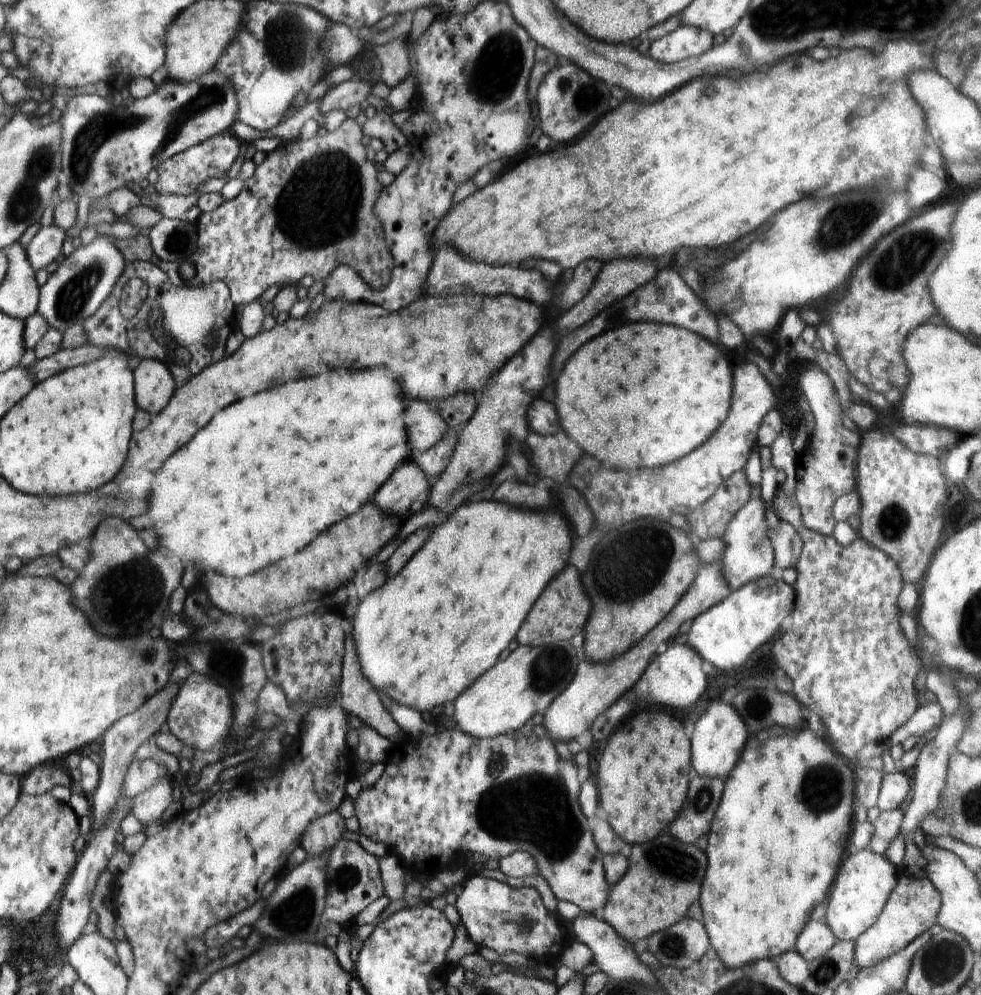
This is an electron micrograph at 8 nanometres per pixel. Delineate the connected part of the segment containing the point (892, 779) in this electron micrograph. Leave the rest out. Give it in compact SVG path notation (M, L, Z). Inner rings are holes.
M897 770L883 775L882 784L877 800L880 811L888 812L903 807L911 791L911 777L909 773Z

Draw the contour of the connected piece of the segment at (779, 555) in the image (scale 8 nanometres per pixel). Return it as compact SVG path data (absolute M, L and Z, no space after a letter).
M781 521L777 529L769 528L768 538L774 549L774 568L777 572L795 568L803 547L802 536L790 523Z

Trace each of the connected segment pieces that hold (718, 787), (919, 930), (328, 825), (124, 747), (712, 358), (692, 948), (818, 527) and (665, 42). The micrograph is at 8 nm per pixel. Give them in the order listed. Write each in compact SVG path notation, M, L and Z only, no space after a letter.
M694 776L689 780L684 808L668 832L681 842L702 844L710 831L710 822L718 808L724 784L725 780L711 776Z
M897 875L896 886L890 892L878 920L863 932L854 942L854 964L864 970L872 968L885 958L898 954L904 950L915 938L926 932L937 923L937 914L940 910L940 892L934 884L926 878L908 878Z
M333 811L310 823L299 845L308 857L320 857L342 839L346 830L345 819Z
M169 681L167 685L152 695L150 700L144 703L144 706L140 706L134 713L127 714L126 717L120 718L116 721L110 729L104 733L104 738L101 738L102 752L102 766L100 768L100 778L98 786L96 786L92 797L89 798L91 804L91 821L92 831L96 831L106 823L113 811L116 809L116 802L118 798L122 796L123 784L126 776L126 772L130 763L134 760L134 754L136 750L142 746L143 742L148 742L150 736L154 736L157 732L160 732L165 727L168 720L168 712L170 712L172 703L180 690L182 684L179 682Z
M627 322L622 328L616 330L607 330L602 334L592 338L590 342L586 342L584 346L580 346L576 350L576 354L572 354L572 358L566 362L566 366L561 370L557 377L556 386L556 414L560 418L560 424L568 438L577 444L590 456L598 458L602 464L606 464L608 468L624 468L624 470L632 470L632 468L660 468L667 467L668 464L688 456L690 452L694 452L699 445L704 444L710 438L716 429L726 420L730 406L732 406L732 388L734 388L733 366L728 364L726 356L722 354L722 350L700 338L700 334L688 332L684 328L672 326L672 324L656 324L656 322Z
M685 917L648 937L648 951L664 967L685 968L711 948L700 922Z
M807 363L800 367L799 374L798 389L804 393L808 410L814 416L814 428L804 447L796 454L795 496L804 528L822 536L832 536L836 523L832 510L834 502L840 496L852 492L856 486L861 431L849 430L842 424L836 389L826 372L816 364Z
M680 25L662 38L651 41L650 57L661 63L696 58L712 48L714 35L696 26Z

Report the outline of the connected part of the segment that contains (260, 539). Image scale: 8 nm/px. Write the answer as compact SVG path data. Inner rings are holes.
M334 368L328 374L318 374L312 378L300 378L292 382L284 382L280 386L274 386L266 392L258 392L254 396L242 398L240 402L232 404L220 410L212 416L212 422L198 430L188 442L188 446L180 448L174 456L168 458L168 462L156 474L153 482L152 504L150 504L150 517L154 520L152 530L160 538L162 550L168 554L178 556L178 560L184 564L196 564L200 568L210 568L214 572L222 572L226 576L244 578L280 558L292 556L304 546L308 546L320 532L330 528L332 524L340 522L342 516L354 514L364 502L371 500L376 491L392 476L392 472L411 459L413 450L408 446L408 440L404 438L404 394L400 390L400 384L396 382L394 372L386 368L364 368L364 370L346 370L346 368Z

